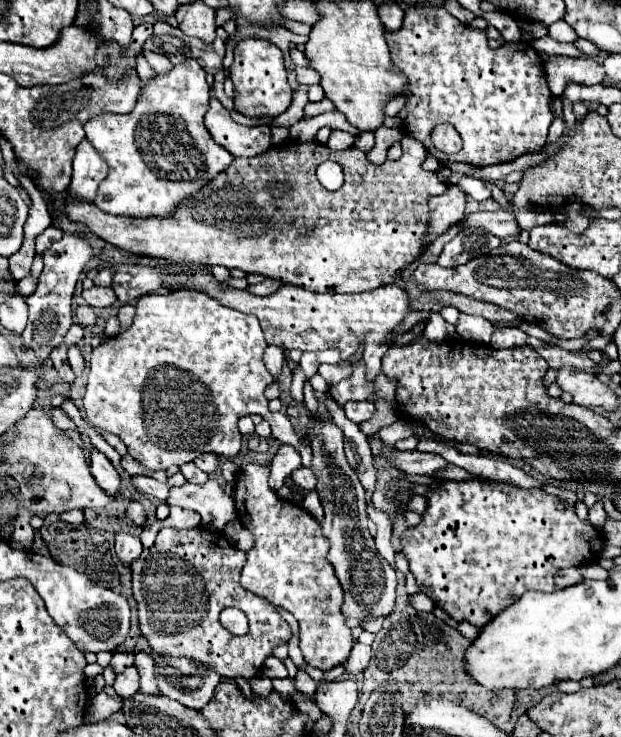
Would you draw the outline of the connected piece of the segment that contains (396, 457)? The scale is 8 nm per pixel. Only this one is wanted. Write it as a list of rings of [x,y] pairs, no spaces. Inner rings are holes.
[[[368,438],[370,448],[372,448],[372,456],[386,456],[396,468],[400,468],[406,474],[434,474],[442,468],[446,468],[446,460],[438,454],[428,454],[428,452],[400,452],[394,446],[386,446],[382,444],[378,438]]]

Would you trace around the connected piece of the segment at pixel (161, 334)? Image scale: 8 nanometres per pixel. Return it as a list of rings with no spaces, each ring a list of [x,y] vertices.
[[[176,290],[142,296],[136,302],[132,326],[92,350],[90,376],[84,394],[86,420],[96,428],[120,436],[128,454],[152,472],[192,462],[204,452],[236,456],[242,448],[238,420],[250,414],[260,414],[268,420],[273,438],[298,448],[300,438],[288,416],[268,410],[264,388],[272,384],[274,378],[262,362],[266,346],[260,322],[254,315],[226,308],[202,292]]]

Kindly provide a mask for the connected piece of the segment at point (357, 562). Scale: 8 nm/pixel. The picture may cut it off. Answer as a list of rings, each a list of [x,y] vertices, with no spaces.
[[[314,416],[306,434],[310,436],[310,446],[314,452],[312,458],[312,470],[316,474],[318,480],[318,494],[326,512],[326,518],[322,522],[322,534],[328,538],[330,542],[330,550],[328,550],[328,562],[332,564],[336,578],[342,584],[344,590],[344,604],[342,604],[342,614],[346,618],[356,618],[356,620],[366,620],[368,616],[372,618],[386,618],[394,612],[394,600],[396,600],[396,572],[392,570],[392,566],[382,558],[382,554],[376,550],[374,546],[374,538],[368,532],[368,514],[366,514],[366,502],[364,502],[364,488],[358,482],[356,472],[350,468],[350,464],[346,462],[344,456],[344,448],[342,448],[342,432],[340,428],[332,422],[332,420],[324,420],[320,416]]]

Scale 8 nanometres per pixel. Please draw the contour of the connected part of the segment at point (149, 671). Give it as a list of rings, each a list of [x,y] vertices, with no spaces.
[[[140,650],[136,652],[136,658],[134,658],[134,666],[138,668],[140,676],[142,676],[142,692],[150,692],[150,694],[158,694],[158,688],[154,686],[154,660],[148,652]]]

